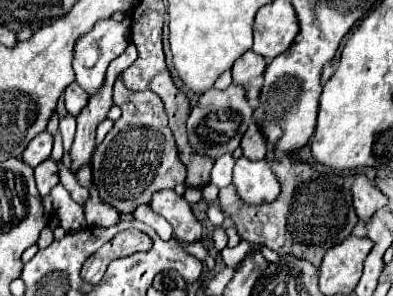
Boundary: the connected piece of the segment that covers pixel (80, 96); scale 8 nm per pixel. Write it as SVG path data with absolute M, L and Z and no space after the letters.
M71 83L71 87L67 87L67 91L63 93L63 97L65 97L65 107L67 107L67 111L73 115L73 117L77 117L79 113L81 113L81 109L87 105L87 101L89 101L89 95L77 85L77 83Z

